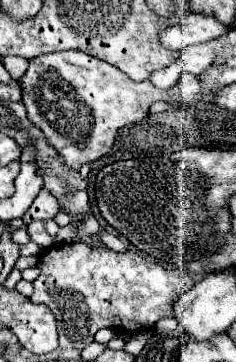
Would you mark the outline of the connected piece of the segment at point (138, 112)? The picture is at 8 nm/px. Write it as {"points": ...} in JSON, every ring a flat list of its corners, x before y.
{"points":[[79,50,51,52,33,58,29,70,21,78,21,86,29,120,45,134,47,142,73,170,103,158,113,148,119,130,127,124,141,122,153,102,179,100,184,104,184,101,203,101,213,96,203,92,191,74,181,74,175,86,159,90,149,80,133,82,115,66]]}

